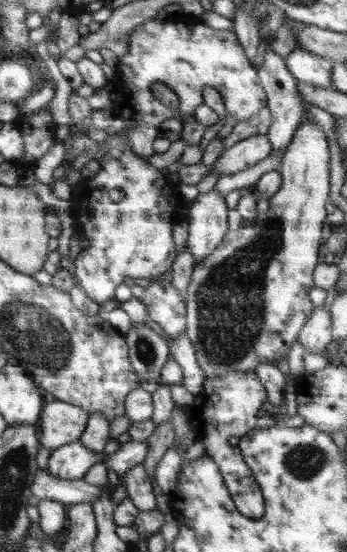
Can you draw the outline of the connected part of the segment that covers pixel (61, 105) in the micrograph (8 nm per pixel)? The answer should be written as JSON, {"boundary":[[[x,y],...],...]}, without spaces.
{"boundary":[[[56,33],[54,36],[50,36],[50,38],[46,38],[35,45],[35,50],[38,51],[39,55],[45,61],[45,65],[48,68],[52,79],[54,79],[57,83],[54,97],[47,105],[50,110],[52,120],[55,125],[68,125],[73,127],[75,123],[73,122],[68,110],[68,98],[74,89],[70,86],[70,84],[68,84],[68,80],[62,76],[62,73],[58,68],[57,61],[54,60],[53,56],[51,56],[48,50],[46,50],[48,42],[57,41],[57,39],[58,34]]]}

